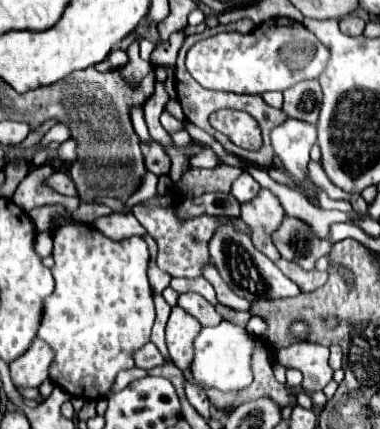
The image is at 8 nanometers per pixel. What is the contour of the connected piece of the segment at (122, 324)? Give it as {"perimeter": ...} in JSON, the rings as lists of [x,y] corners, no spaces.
{"perimeter":[[[65,225],[53,231],[53,277],[55,293],[45,299],[39,337],[55,349],[55,359],[49,369],[49,377],[55,385],[73,397],[85,401],[97,401],[111,393],[119,371],[135,367],[133,351],[149,341],[155,321],[153,291],[147,279],[149,249],[143,237],[131,237],[125,241],[111,241],[91,225]]]}

